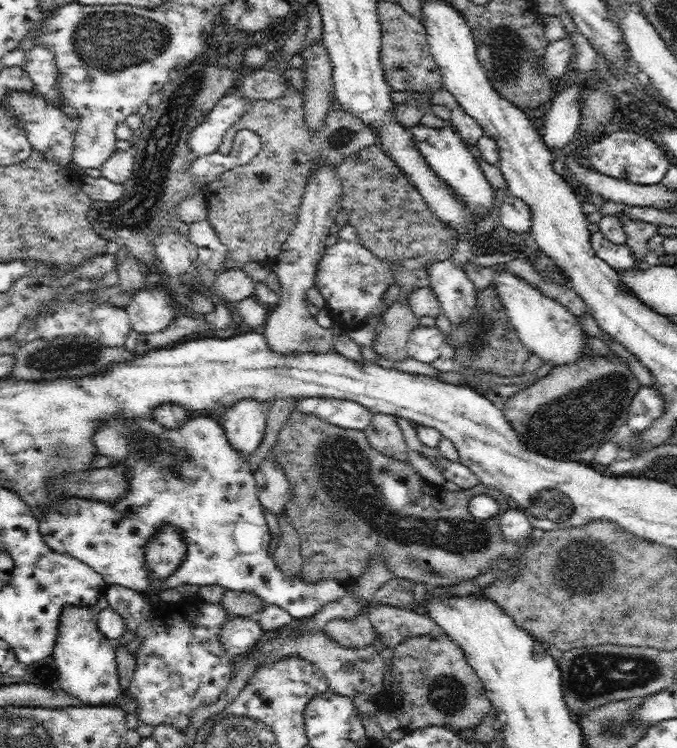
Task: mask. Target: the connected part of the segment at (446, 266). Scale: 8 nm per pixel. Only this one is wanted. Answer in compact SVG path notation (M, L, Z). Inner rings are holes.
M450 259L434 260L427 269L430 288L451 323L464 324L476 310L476 288L468 275Z

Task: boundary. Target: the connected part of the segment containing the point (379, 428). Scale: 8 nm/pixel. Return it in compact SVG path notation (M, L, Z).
M374 413L370 424L363 430L368 442L386 456L408 461L408 445L396 417L391 414Z

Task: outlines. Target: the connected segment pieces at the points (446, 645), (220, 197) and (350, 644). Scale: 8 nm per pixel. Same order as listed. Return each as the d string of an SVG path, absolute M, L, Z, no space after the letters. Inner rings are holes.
M447 635L406 638L394 648L392 675L399 706L395 709L401 729L412 732L441 725L456 731L477 728L493 709L483 682L467 662L462 648Z
M291 84L280 98L254 101L250 110L226 132L219 151L230 149L235 134L244 129L260 136L261 152L249 164L224 172L205 189L207 220L221 244L228 248L224 270L241 268L250 261L268 262L270 258L278 257L282 244L298 220L301 200L315 167L326 163L337 170L346 158L379 142L379 133L374 128L345 109L330 110L322 130L316 134L309 132L302 91Z
M364 612L351 620L330 620L323 632L338 645L350 649L366 648L375 640L375 629Z

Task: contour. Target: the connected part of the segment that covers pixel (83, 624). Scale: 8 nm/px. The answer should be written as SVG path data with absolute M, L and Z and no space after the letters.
M70 606L62 610L59 634L51 656L59 670L61 689L79 698L84 706L110 705L123 694L115 660L118 644L100 633L94 612L95 608L86 606Z

